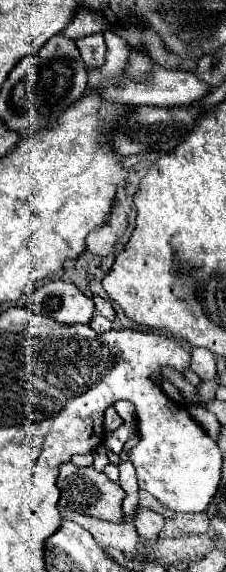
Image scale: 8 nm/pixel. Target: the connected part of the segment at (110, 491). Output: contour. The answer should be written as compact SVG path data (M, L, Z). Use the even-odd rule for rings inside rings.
M62 463L58 469L56 485L60 489L58 505L62 511L82 513L82 515L90 515L90 517L104 519L110 523L122 523L124 521L124 511L122 511L124 491L120 489L118 483L110 481L104 473L96 471L92 465L90 467L76 467L72 463Z

